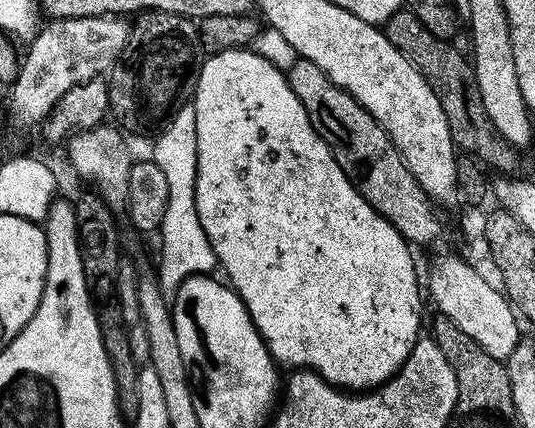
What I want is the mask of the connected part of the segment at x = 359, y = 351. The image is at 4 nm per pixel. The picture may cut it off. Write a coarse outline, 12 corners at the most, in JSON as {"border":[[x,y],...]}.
{"border":[[251,48],[194,81],[196,210],[277,366],[421,336],[413,250]]}

